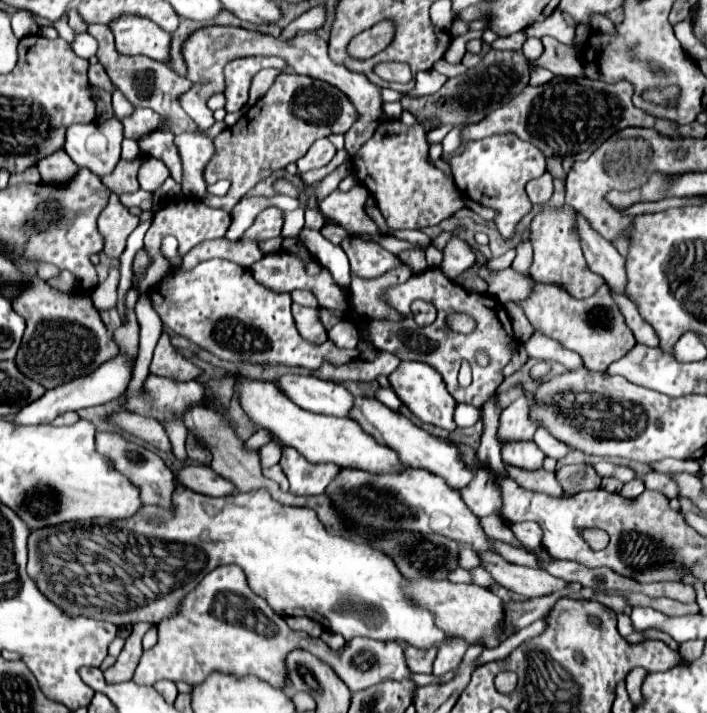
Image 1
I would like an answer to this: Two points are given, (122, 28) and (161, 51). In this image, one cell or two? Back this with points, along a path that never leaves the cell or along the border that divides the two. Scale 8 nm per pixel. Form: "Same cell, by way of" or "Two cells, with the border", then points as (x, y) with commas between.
Same cell, by way of (134, 23), (148, 49)

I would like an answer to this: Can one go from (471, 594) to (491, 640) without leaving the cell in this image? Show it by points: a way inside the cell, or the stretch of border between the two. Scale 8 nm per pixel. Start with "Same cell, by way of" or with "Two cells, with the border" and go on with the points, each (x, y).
Same cell, by way of (488, 619)

